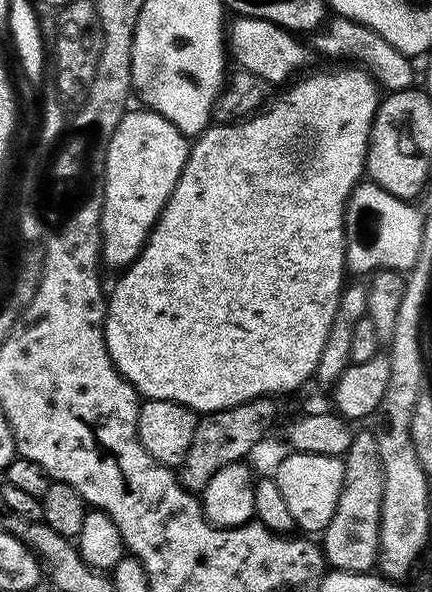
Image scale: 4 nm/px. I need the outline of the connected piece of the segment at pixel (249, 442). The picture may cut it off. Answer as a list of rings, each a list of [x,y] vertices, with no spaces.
[[[274,396],[258,397],[237,407],[202,414],[195,423],[193,443],[189,443],[189,451],[185,451],[185,459],[177,469],[177,476],[183,486],[196,495],[202,494],[209,479],[213,479],[213,475],[217,475],[221,467],[247,459],[247,456],[266,439],[267,432],[279,413],[275,401]]]

